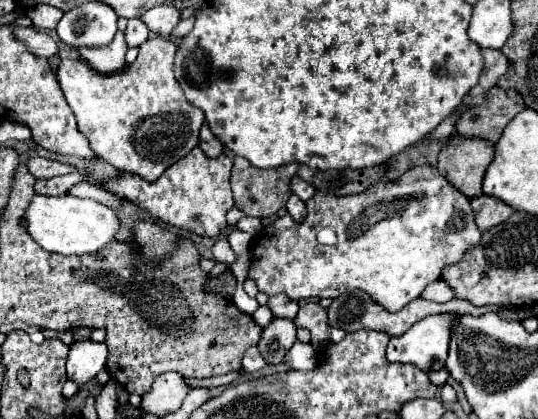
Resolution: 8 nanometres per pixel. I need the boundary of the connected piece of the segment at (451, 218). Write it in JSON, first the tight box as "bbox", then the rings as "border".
{"bbox":[248,166,480,312],"border":[[[430,166],[408,170],[396,182],[378,182],[362,194],[332,196],[316,192],[308,200],[308,216],[304,222],[278,220],[263,229],[250,250],[248,280],[254,280],[258,292],[268,296],[286,294],[292,300],[302,298],[338,298],[352,290],[364,290],[388,312],[402,310],[420,296],[422,288],[440,278],[444,266],[460,262],[464,252],[478,244],[480,230],[474,224],[470,198],[460,194],[446,178]]]}

